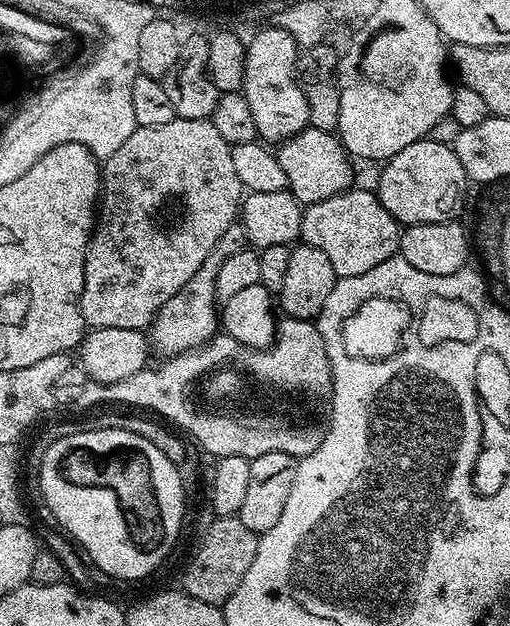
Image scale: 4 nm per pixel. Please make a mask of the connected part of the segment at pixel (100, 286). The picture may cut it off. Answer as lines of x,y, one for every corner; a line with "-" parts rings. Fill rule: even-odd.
174,117
172,123
164,123
160,127
144,127
139,125
124,139
124,144
112,155
105,158
101,166
102,187
100,190
100,204
96,210
96,220
94,223
94,232
90,234
90,242
86,248
86,258
84,259
84,291
80,295
80,311
83,319
86,320
90,329
103,329
104,327
120,327
121,329
141,329
145,330
150,322
154,320
155,313
176,291
200,271
204,259
220,243
224,231
228,231
230,225
235,224
242,207
242,198
244,190
239,177
236,176
236,170
232,164
232,146
225,141
220,131
209,119
184,119
183,117

